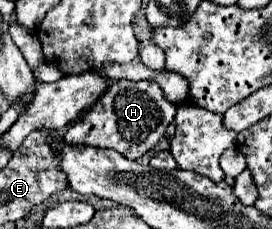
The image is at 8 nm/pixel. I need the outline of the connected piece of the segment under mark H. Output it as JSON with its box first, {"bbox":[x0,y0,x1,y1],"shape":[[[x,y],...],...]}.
{"bbox":[65,81,177,159],"shape":[[[113,81],[93,109],[67,129],[65,141],[71,145],[115,149],[127,159],[139,159],[165,135],[167,125],[175,117],[175,109],[177,105],[165,101],[165,95],[155,81]]]}

